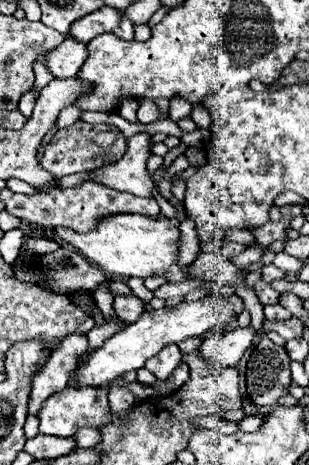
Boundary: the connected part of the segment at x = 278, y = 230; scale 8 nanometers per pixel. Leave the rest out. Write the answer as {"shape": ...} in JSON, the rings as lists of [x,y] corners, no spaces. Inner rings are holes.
{"shape":[[[282,216],[280,222],[268,222],[260,228],[252,228],[250,232],[254,234],[254,238],[258,240],[260,246],[270,246],[276,240],[288,240],[288,236],[286,236],[288,226],[290,226],[290,220],[286,222],[286,218]]]}

